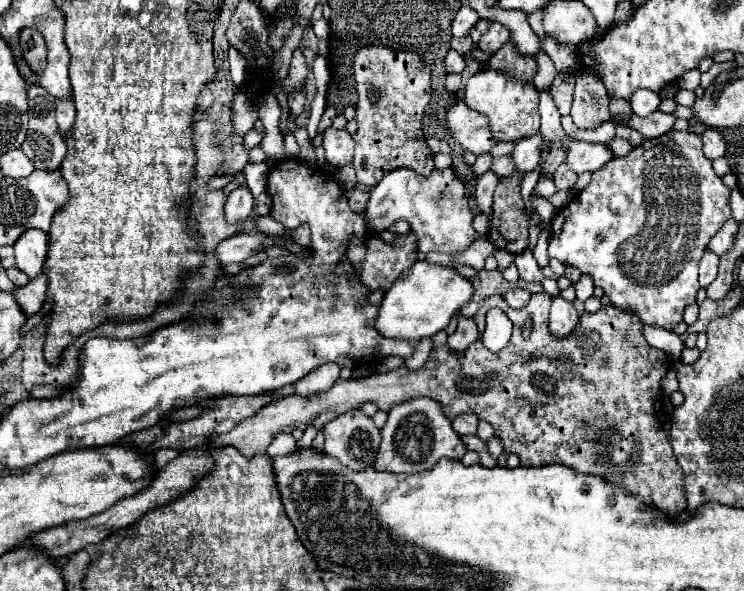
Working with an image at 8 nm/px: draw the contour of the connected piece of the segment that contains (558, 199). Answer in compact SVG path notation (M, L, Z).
M572 190L568 191L558 191L552 197L548 198L548 200L558 209L564 208L567 206L572 199L574 198L575 193Z

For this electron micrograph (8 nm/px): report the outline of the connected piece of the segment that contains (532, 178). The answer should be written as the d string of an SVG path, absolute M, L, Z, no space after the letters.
M540 170L527 172L524 174L522 182L520 184L521 187L520 193L522 199L524 200L524 205L528 207L531 213L535 213L535 208L533 207L530 201L530 195L534 190L539 177L540 177Z

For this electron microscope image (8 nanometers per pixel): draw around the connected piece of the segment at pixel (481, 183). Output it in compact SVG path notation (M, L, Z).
M488 170L486 174L482 174L476 180L476 194L474 196L476 196L476 202L484 214L492 212L492 196L494 196L494 188L498 182L500 182L500 178L492 170Z

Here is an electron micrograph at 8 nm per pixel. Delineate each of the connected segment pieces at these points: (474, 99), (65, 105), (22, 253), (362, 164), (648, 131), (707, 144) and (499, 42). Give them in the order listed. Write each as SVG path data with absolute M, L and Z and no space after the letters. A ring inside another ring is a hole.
M480 68L474 76L470 76L464 102L468 108L488 116L492 134L498 142L516 142L524 136L534 136L540 130L540 114L538 114L538 92L532 84L520 82L506 72L494 68Z
M72 98L56 100L56 122L58 122L58 128L60 128L62 134L66 134L72 128L74 116L76 116L76 110L74 110Z
M26 230L14 244L16 266L30 278L36 278L42 272L46 248L48 248L48 234L46 232Z
M366 46L356 54L354 78L358 90L358 104L356 104L358 132L354 134L356 150L354 150L352 164L356 170L358 184L366 188L374 188L388 172L396 168L412 168L414 172L428 176L434 170L434 156L422 132L422 114L430 102L430 92L432 92L432 82L430 82L432 74L428 66L412 52L386 50L386 46Z
M652 112L646 118L640 116L630 116L626 120L612 116L610 122L614 124L622 124L622 126L630 126L634 130L638 130L646 140L650 138L660 138L662 134L666 134L668 130L672 130L674 126L674 116L672 114L664 114L664 112Z
M708 128L708 130L702 134L702 142L704 142L704 154L706 154L706 158L716 160L716 158L724 156L726 144L724 144L724 138L722 138L720 132Z
M494 22L494 24L488 28L488 32L482 36L478 48L484 50L484 52L494 54L494 52L500 50L500 46L504 46L504 42L508 42L508 40L510 40L510 30L508 30L506 26Z

